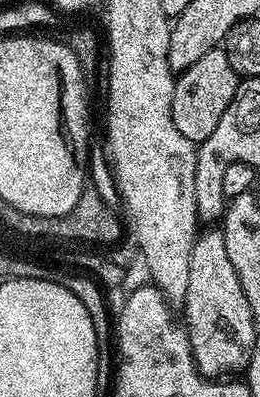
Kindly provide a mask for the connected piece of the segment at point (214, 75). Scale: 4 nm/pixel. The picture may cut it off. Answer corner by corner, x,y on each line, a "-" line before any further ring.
218,48
207,52
191,68
180,71
173,84
173,99
171,100
171,116
175,120
175,128
187,136
195,144
200,144
211,136
212,130
219,125
223,112
227,112
227,104
237,91
238,76
231,68
230,61
225,55
225,50

